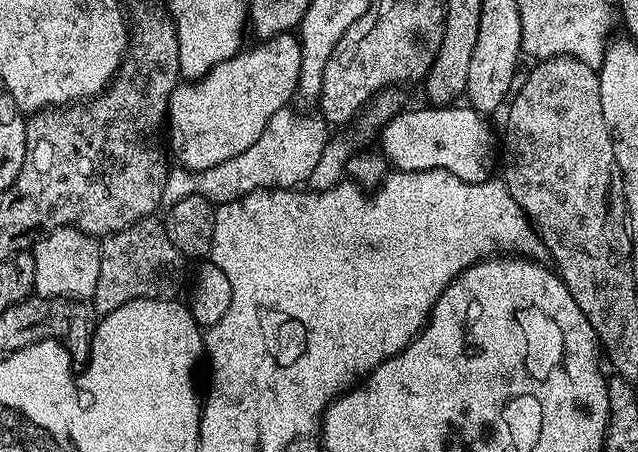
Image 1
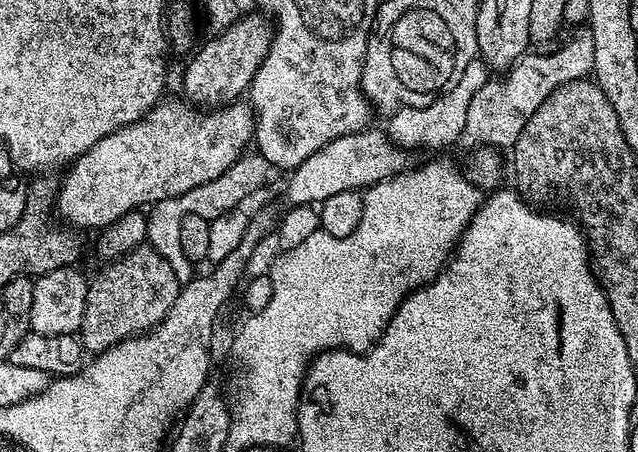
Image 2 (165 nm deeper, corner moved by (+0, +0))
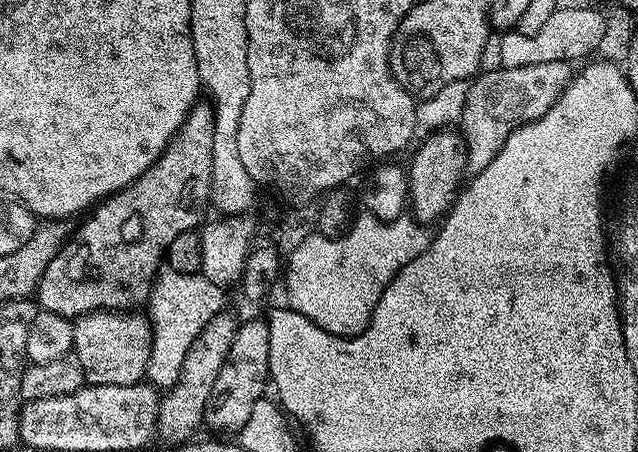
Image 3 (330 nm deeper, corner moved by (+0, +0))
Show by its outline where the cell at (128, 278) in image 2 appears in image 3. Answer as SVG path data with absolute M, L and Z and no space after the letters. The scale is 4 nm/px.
M99 310L79 317L72 326L72 346L82 362L88 384L137 383L145 375L151 350L152 326L140 310Z

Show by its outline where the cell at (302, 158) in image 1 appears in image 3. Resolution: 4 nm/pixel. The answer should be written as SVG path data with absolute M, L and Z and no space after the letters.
M163 267L156 275L149 292L148 317L152 326L151 350L145 368L147 379L161 389L169 389L179 376L180 366L190 344L197 338L206 322L223 311L225 289L210 282L203 273L182 274L172 268Z

